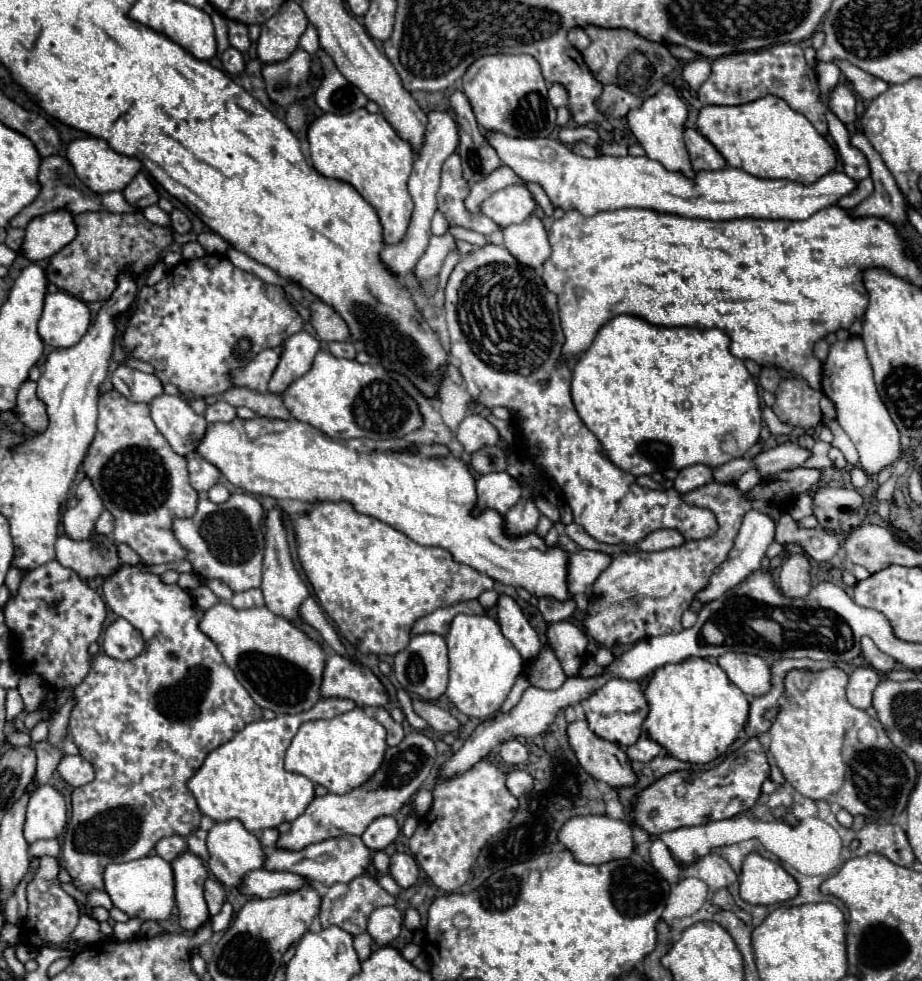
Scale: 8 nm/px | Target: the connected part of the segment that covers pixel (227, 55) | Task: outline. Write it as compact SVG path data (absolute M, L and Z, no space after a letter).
M227 47L221 55L221 61L223 61L225 71L231 75L239 75L245 69L245 59L243 59L241 51L237 51L235 47Z

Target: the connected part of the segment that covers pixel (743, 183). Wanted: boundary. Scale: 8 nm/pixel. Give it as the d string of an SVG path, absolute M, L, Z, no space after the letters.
M487 131L485 141L497 151L499 159L503 165L511 167L517 177L521 177L527 183L537 183L545 189L549 195L551 203L555 209L563 211L579 211L583 215L595 215L599 211L615 211L623 207L641 207L641 209L653 209L653 211L663 211L663 213L675 213L683 217L699 217L699 219L711 219L711 221L727 221L727 219L741 219L741 217L757 217L757 219L807 219L813 213L835 205L839 197L851 193L857 183L849 179L845 173L831 171L823 175L817 183L813 185L801 185L795 181L787 179L759 179L749 175L743 169L735 167L725 167L721 171L699 171L695 179L687 179L681 173L671 173L667 171L659 161L649 159L647 155L643 157L609 157L609 155L597 155L593 159L575 155L567 145L563 145L557 139L541 139L541 137L509 137L499 131Z

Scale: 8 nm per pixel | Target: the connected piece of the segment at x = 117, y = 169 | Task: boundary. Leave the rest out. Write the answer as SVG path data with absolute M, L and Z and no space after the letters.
M85 137L77 139L67 147L67 159L73 165L77 177L93 191L93 193L109 193L109 191L121 191L125 189L131 179L143 169L141 161L137 157L127 157L117 151L113 151L105 139L97 137Z

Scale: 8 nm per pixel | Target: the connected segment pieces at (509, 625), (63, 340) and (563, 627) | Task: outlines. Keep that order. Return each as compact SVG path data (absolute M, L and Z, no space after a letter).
M499 595L497 601L497 619L501 625L503 635L517 647L517 651L523 655L525 665L533 659L533 655L539 653L541 643L535 629L529 625L527 617L523 615L517 601L509 595Z
M63 291L49 293L45 297L43 315L39 319L39 335L43 343L59 349L67 349L79 343L91 325L89 307Z
M559 621L559 623L549 623L545 629L547 643L551 651L557 655L563 671L573 677L577 675L583 659L585 659L585 649L587 649L587 635L581 627L573 625L571 621Z

